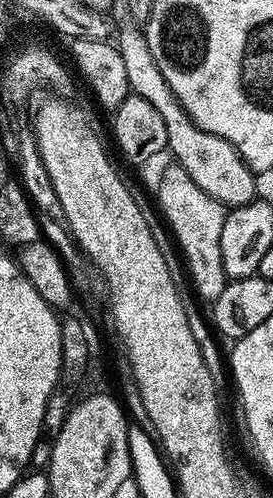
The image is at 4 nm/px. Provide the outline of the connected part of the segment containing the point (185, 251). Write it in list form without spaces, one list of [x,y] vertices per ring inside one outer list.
[[[170,165],[158,183],[156,203],[169,228],[174,232],[180,254],[192,280],[193,290],[199,300],[213,301],[224,293],[228,276],[220,257],[220,229],[224,225],[227,212],[221,203],[208,197],[182,167]]]

